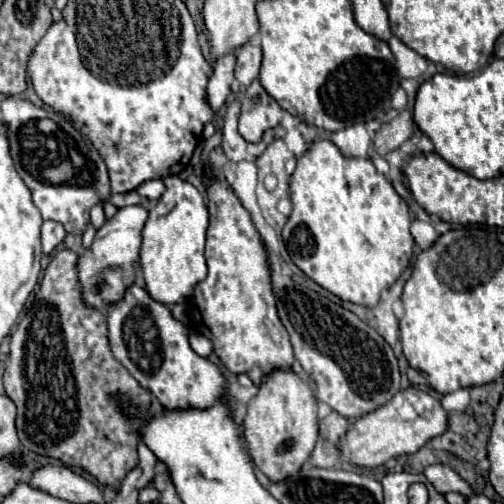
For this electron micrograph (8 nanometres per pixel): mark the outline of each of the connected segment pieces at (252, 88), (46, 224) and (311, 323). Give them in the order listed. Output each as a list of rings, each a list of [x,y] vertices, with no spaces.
[[[255,79],[241,97],[241,117],[239,117],[239,133],[257,143],[265,129],[279,125],[283,117],[281,105],[263,89],[259,79]]]
[[[43,221],[41,225],[41,245],[43,253],[49,255],[65,239],[65,229],[57,221]]]
[[[267,245],[265,249],[279,319],[291,337],[297,361],[315,383],[315,397],[347,419],[357,419],[391,401],[399,391],[401,375],[397,357],[387,341],[355,313],[331,299],[321,297],[309,287],[297,289],[291,277],[281,273],[279,257]]]

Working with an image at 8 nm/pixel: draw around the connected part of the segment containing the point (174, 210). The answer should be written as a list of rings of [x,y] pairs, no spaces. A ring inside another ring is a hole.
[[[177,175],[163,177],[163,183],[167,191],[157,201],[157,205],[149,209],[149,219],[143,229],[141,267],[149,295],[163,305],[175,305],[185,303],[191,297],[195,285],[207,277],[203,247],[209,213],[203,205],[201,193],[191,183],[179,179]]]

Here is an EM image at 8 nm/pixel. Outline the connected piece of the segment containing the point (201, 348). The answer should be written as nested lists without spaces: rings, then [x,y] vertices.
[[[191,333],[191,347],[193,347],[193,351],[195,351],[197,355],[201,355],[201,357],[209,357],[209,355],[213,353],[211,341],[209,341],[207,337],[199,335],[199,333]]]

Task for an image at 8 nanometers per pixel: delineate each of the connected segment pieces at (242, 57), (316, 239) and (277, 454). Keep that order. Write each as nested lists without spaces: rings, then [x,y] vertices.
[[[249,41],[247,45],[241,45],[239,49],[235,49],[235,57],[237,57],[235,79],[243,87],[247,87],[259,75],[259,67],[261,67],[261,47],[257,43]]]
[[[313,141],[305,155],[297,159],[297,167],[289,181],[293,213],[283,227],[283,241],[293,263],[323,289],[365,307],[375,307],[379,293],[391,287],[413,255],[413,237],[409,233],[407,203],[397,195],[393,185],[375,171],[371,159],[345,157],[333,141]]]
[[[277,369],[269,373],[259,387],[259,393],[249,401],[243,425],[255,469],[273,483],[293,477],[311,457],[317,441],[317,405],[313,385],[303,383],[295,371]]]

